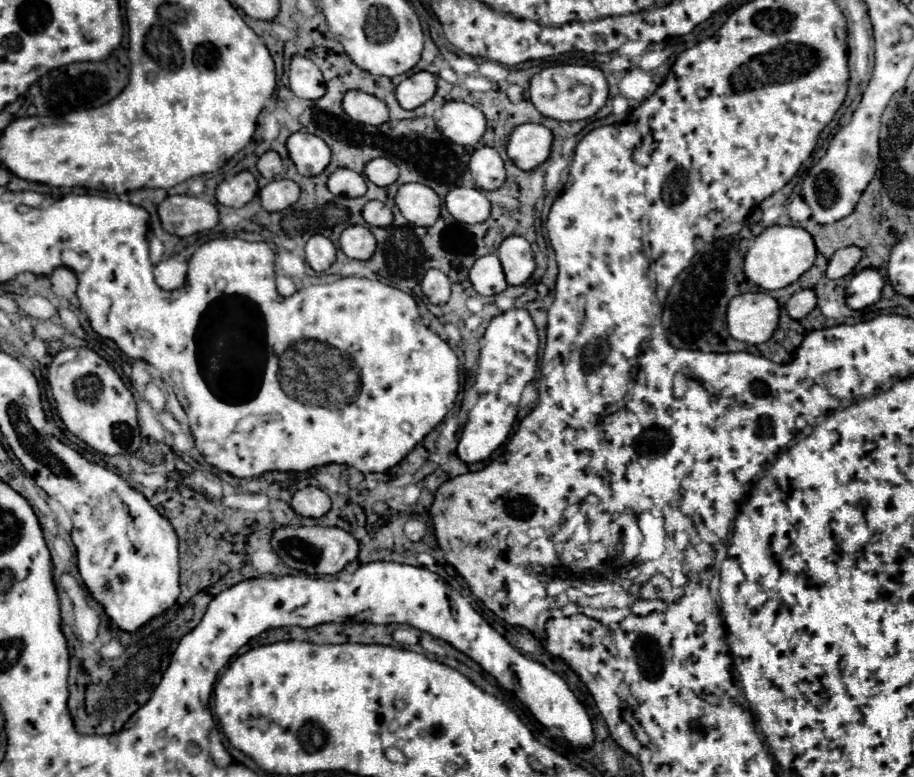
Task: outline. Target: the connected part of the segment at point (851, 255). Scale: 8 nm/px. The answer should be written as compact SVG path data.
M848 246L848 248L840 248L828 262L828 270L826 276L836 280L836 278L844 278L846 274L850 274L854 270L854 266L860 262L860 258L864 256L864 250L858 246Z

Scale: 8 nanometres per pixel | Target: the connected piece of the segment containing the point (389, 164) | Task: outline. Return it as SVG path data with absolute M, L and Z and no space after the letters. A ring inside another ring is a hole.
M374 158L366 164L364 174L376 186L390 186L398 180L398 166L388 158Z

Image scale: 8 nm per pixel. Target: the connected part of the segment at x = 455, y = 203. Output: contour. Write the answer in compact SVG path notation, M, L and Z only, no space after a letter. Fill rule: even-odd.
M454 188L446 196L448 212L464 222L478 224L490 218L490 202L478 188Z

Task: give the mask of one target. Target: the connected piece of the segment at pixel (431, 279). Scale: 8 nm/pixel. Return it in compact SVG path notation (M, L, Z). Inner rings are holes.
M428 270L422 280L422 290L432 304L444 304L450 298L450 280L440 270Z

